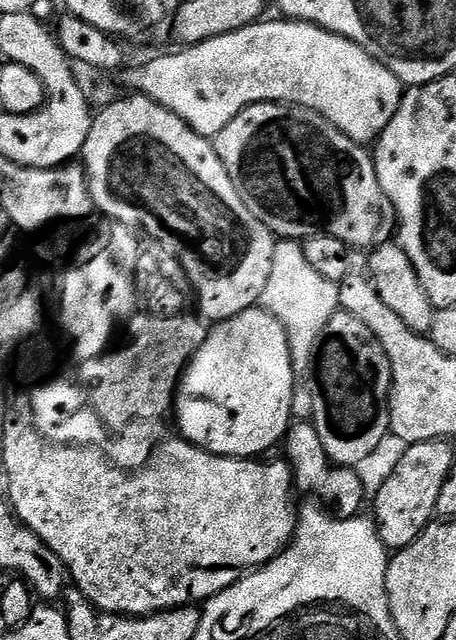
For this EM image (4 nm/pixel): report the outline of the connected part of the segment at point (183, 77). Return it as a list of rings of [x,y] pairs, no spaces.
[[[261,19],[247,24],[242,30],[210,38],[201,44],[181,47],[181,52],[172,52],[169,56],[156,56],[149,64],[141,68],[125,67],[119,73],[118,80],[125,89],[146,96],[158,102],[166,110],[178,114],[199,136],[215,138],[236,115],[252,104],[279,102],[298,108],[309,108],[326,122],[330,122],[346,138],[355,144],[371,145],[380,139],[382,130],[390,126],[390,118],[400,105],[402,85],[382,62],[378,62],[362,46],[328,32],[316,24],[305,24],[303,20]]]

